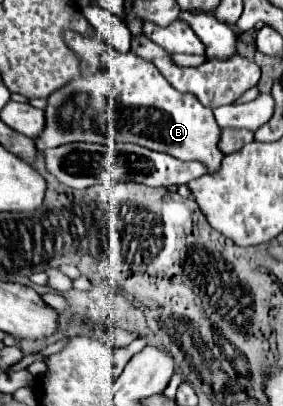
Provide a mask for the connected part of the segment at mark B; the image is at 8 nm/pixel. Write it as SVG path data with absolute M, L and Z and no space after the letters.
M64 30L62 38L82 60L82 76L48 96L44 110L46 126L40 136L34 138L36 150L86 142L86 132L102 132L114 142L132 142L156 152L166 152L178 160L202 160L210 172L220 168L224 158L224 154L218 152L220 126L212 110L202 106L196 96L174 90L154 64L132 52L110 54L110 44L100 50L100 38L88 38L74 30Z

